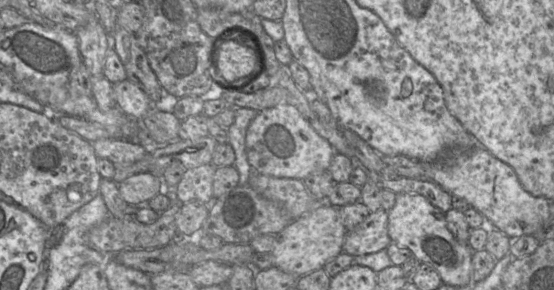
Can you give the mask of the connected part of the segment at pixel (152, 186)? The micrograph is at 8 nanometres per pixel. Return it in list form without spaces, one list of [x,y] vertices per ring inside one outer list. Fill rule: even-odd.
[[[149,172],[133,174],[118,183],[121,198],[130,205],[154,197],[160,191],[160,177]]]

